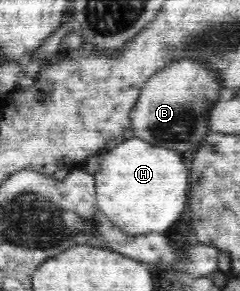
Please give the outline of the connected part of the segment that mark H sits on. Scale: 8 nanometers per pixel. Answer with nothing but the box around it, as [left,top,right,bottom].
[94,136,190,236]

